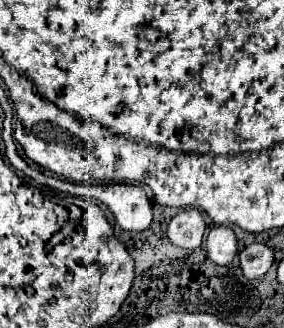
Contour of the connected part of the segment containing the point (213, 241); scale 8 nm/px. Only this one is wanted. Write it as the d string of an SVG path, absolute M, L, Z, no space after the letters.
M214 226L206 238L206 250L216 264L230 264L238 252L238 238L228 226Z

